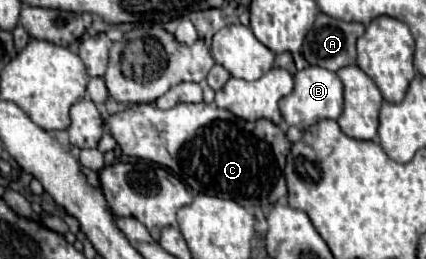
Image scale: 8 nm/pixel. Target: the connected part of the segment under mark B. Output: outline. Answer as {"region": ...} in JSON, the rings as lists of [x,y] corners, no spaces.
{"region":[[[309,66],[295,74],[295,88],[289,96],[279,100],[279,108],[281,108],[283,120],[289,126],[297,126],[301,130],[313,126],[325,118],[337,120],[343,112],[343,82],[331,70],[323,70],[321,66]]]}

